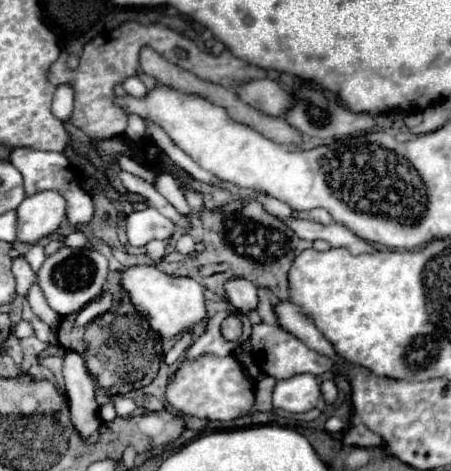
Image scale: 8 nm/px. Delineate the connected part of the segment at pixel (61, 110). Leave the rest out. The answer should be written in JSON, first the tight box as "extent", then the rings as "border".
{"extent":[53,84,73,122],"border":[[[61,84],[57,86],[55,98],[53,98],[53,116],[59,118],[61,122],[69,122],[73,114],[73,86],[71,84]]]}

